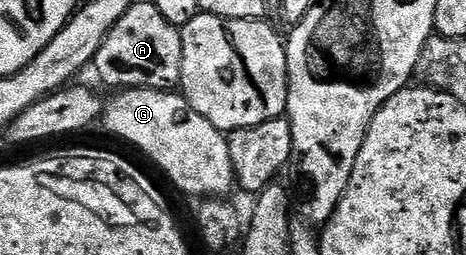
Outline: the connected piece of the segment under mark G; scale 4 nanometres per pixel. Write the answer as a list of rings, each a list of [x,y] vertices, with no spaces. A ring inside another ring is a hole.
[[[127,88],[118,91],[116,94],[110,96],[113,97],[111,97],[110,100],[106,99],[103,104],[103,125],[105,124],[106,130],[109,131],[111,135],[118,136],[118,138],[121,140],[126,140],[126,142],[129,143],[131,147],[138,148],[138,150],[141,151],[142,154],[145,155],[146,158],[149,159],[151,163],[158,164],[158,166],[161,167],[162,174],[165,175],[166,178],[169,179],[170,182],[173,183],[174,186],[177,187],[179,191],[186,192],[186,194],[189,196],[197,196],[196,198],[225,198],[230,195],[228,193],[229,191],[231,190],[234,191],[235,181],[233,179],[233,167],[231,166],[231,156],[229,154],[229,141],[227,139],[226,133],[219,131],[219,129],[216,128],[215,126],[211,126],[211,122],[207,122],[207,118],[203,118],[203,114],[199,114],[198,112],[196,112],[196,110],[191,105],[189,105],[188,102],[186,102],[184,95],[182,95],[180,91],[166,90],[163,88]]]

